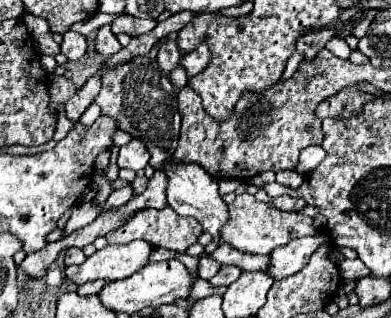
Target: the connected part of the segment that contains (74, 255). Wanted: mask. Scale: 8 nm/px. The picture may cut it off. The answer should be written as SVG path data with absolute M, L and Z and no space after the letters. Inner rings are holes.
M78 247L66 249L66 255L64 255L66 265L80 265L80 263L84 263L84 259L86 259L86 255L82 249L78 249Z

